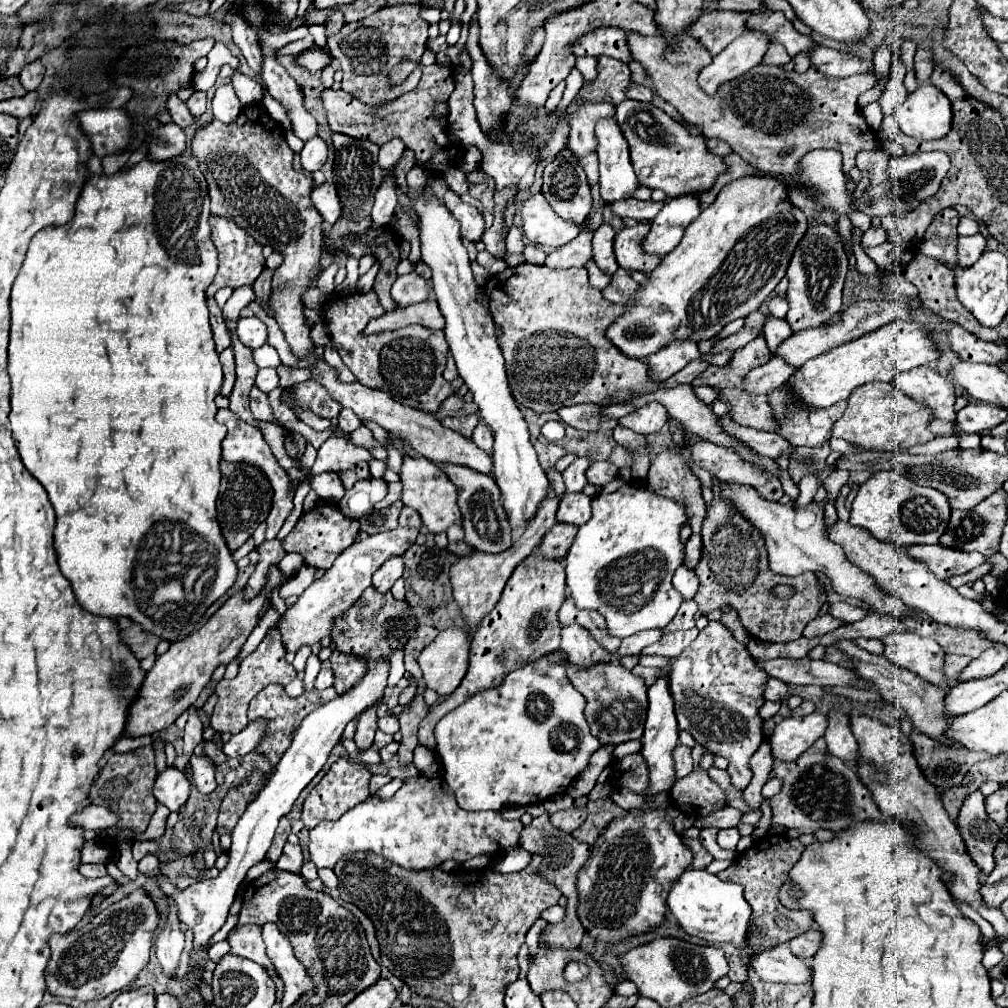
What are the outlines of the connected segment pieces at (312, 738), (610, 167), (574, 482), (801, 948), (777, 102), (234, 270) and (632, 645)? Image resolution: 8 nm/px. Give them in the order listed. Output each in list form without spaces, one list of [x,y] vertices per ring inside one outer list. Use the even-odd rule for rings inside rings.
[[[378,659],[374,665],[368,667],[368,671],[364,673],[364,677],[346,693],[338,695],[336,699],[324,703],[322,707],[314,709],[308,717],[304,717],[304,721],[300,723],[300,727],[294,733],[292,745],[288,747],[288,751],[282,755],[280,763],[276,765],[274,775],[268,779],[268,783],[264,785],[264,789],[260,791],[260,795],[248,805],[246,813],[240,817],[240,821],[236,823],[234,831],[232,831],[232,847],[228,851],[230,861],[228,865],[220,871],[220,875],[216,879],[204,881],[204,883],[196,883],[192,887],[188,887],[184,893],[174,893],[176,887],[172,885],[172,881],[168,877],[162,875],[160,871],[160,861],[154,855],[146,855],[140,863],[138,863],[138,873],[146,875],[146,877],[156,877],[158,879],[158,887],[166,893],[170,893],[172,897],[176,897],[176,905],[180,909],[180,921],[186,923],[192,931],[194,931],[194,947],[190,951],[190,969],[186,973],[188,981],[186,981],[186,991],[194,991],[200,985],[202,979],[202,971],[204,971],[204,959],[200,955],[200,951],[210,949],[210,939],[212,935],[226,923],[230,905],[234,903],[234,895],[238,885],[244,881],[246,871],[260,863],[272,843],[274,831],[278,827],[280,817],[288,815],[288,811],[292,809],[294,801],[298,799],[298,795],[302,793],[302,789],[318,775],[318,771],[324,767],[330,751],[334,749],[334,745],[340,741],[344,727],[348,725],[348,721],[356,719],[360,713],[364,713],[370,707],[380,707],[382,705],[382,695],[386,689],[386,679],[388,679],[388,671],[390,671],[390,659]]]
[[[614,117],[596,123],[596,153],[600,159],[600,195],[606,203],[626,199],[638,189],[638,181],[630,163],[628,143]]]
[[[590,455],[578,457],[572,465],[568,465],[562,471],[562,477],[564,477],[564,483],[566,483],[566,491],[570,491],[570,493],[582,491],[582,487],[588,483],[586,475],[584,475],[584,471],[588,469],[588,465],[590,465]]]
[[[814,925],[808,933],[796,937],[792,943],[788,943],[788,947],[790,947],[792,953],[796,953],[798,957],[802,957],[802,959],[812,959],[812,957],[818,953],[820,943],[822,943],[822,933],[820,933],[820,929]]]
[[[628,35],[628,47],[632,55],[652,79],[656,93],[676,107],[684,121],[702,129],[710,139],[724,139],[730,147],[750,165],[756,165],[766,173],[790,175],[796,173],[800,159],[812,149],[838,149],[844,155],[844,171],[854,167],[856,153],[862,149],[874,151],[876,135],[866,125],[856,101],[858,95],[876,85],[876,75],[850,75],[842,79],[830,79],[816,67],[806,73],[786,71],[780,65],[756,65],[748,73],[728,81],[714,95],[706,95],[698,87],[698,73],[710,63],[710,53],[690,35],[680,35],[670,47],[664,37],[640,37]],[[782,149],[794,149],[790,155],[780,155]]]
[[[210,215],[210,227],[212,227],[212,241],[218,251],[218,273],[214,281],[206,289],[206,297],[214,297],[214,293],[222,287],[240,287],[240,285],[252,285],[256,277],[264,269],[264,257],[262,257],[262,245],[250,237],[244,229],[240,229],[230,217]]]
[[[652,629],[652,631],[644,631],[638,635],[632,635],[628,639],[622,639],[622,645],[618,647],[616,655],[618,657],[626,657],[626,655],[640,655],[640,651],[652,643],[656,643],[662,637],[662,631]]]

